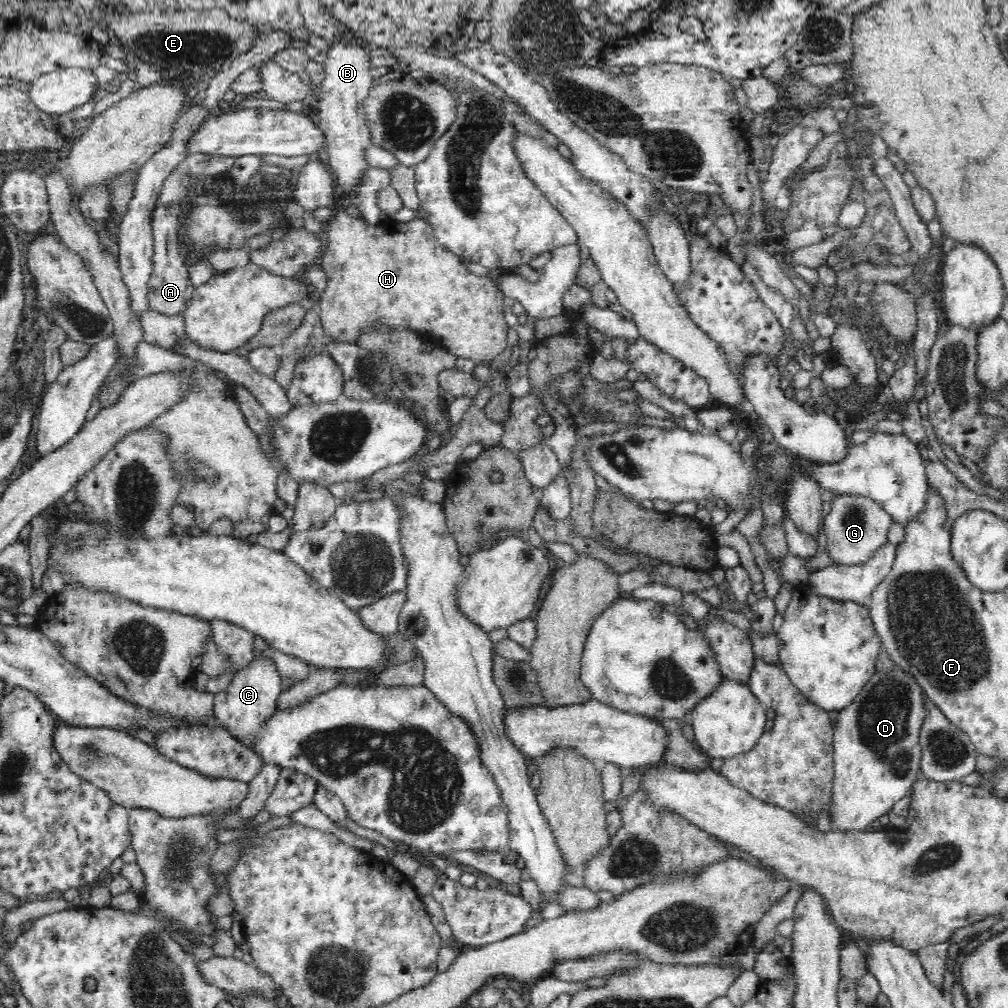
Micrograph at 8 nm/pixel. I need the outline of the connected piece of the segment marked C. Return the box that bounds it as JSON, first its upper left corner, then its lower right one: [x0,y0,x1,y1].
[213,656,282,748]

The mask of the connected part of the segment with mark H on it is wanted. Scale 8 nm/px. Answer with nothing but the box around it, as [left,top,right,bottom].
[319,208,510,364]

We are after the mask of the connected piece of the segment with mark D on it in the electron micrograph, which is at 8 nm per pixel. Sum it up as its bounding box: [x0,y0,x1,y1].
[830,664,928,830]

